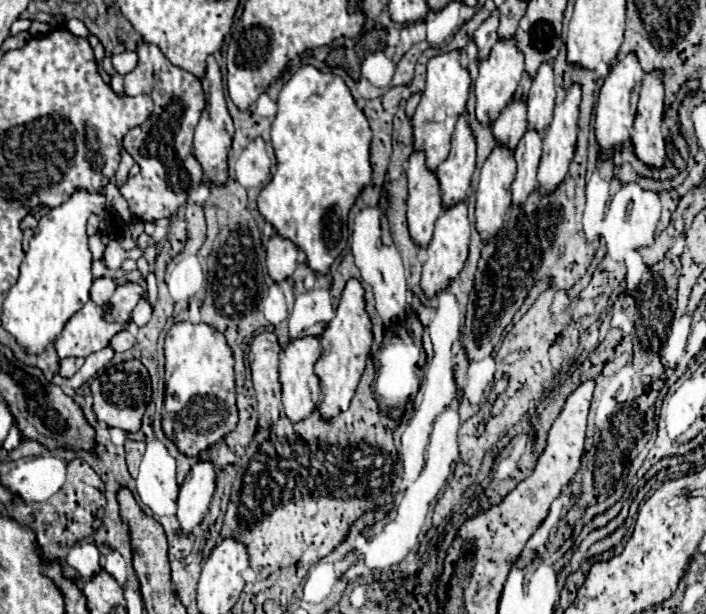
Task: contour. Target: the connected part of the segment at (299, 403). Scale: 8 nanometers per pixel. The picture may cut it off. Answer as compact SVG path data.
M303 336L295 338L287 344L283 350L281 362L279 362L279 380L283 384L283 406L289 420L303 420L311 414L311 410L317 406L317 394L319 394L319 376L315 372L315 364L319 360L321 352L321 340L319 336Z

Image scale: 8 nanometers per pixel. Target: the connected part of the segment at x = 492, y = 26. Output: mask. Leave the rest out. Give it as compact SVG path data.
M495 10L487 20L483 20L483 24L477 28L477 32L473 36L477 42L477 48L479 48L479 60L483 56L487 56L487 52L491 50L491 44L495 44L497 28L499 28L499 12Z

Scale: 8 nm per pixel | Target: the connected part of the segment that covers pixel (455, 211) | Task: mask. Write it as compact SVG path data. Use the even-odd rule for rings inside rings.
M459 200L443 210L435 224L433 240L427 246L427 260L423 264L423 276L421 276L421 288L427 296L433 296L435 292L441 292L449 286L449 282L459 274L469 254L469 218L467 218L467 202Z

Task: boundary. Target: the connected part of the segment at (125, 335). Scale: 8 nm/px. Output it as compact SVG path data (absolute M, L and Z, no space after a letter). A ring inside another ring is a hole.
M117 332L113 338L111 338L111 342L109 342L109 346L113 348L113 352L125 352L125 350L129 350L131 346L133 346L133 342L135 342L135 338L131 336L131 332Z

